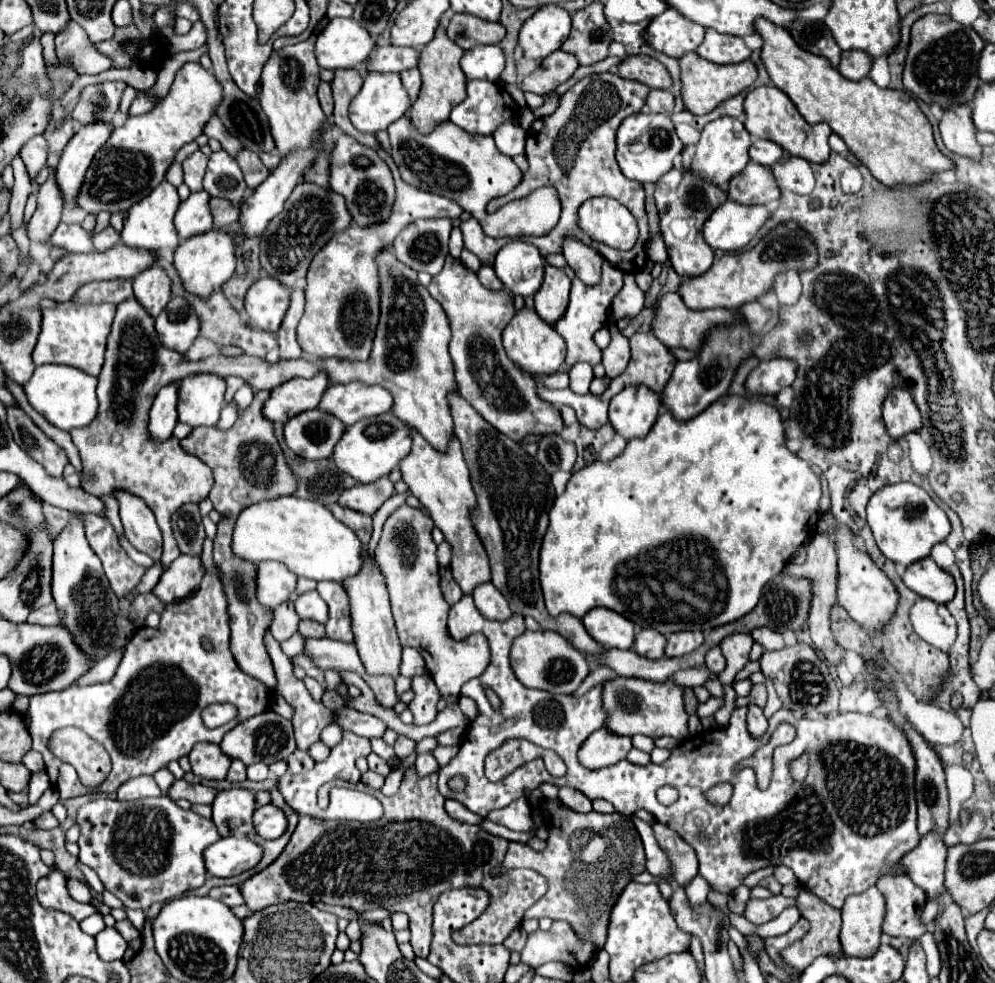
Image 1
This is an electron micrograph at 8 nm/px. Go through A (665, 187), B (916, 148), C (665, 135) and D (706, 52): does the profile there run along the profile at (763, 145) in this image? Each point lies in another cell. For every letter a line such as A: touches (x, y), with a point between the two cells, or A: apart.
A: apart
B: apart
C: apart
D: apart

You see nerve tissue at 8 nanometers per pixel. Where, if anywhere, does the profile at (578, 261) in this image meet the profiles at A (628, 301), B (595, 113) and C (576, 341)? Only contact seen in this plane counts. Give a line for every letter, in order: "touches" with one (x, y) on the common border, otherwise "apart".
A: apart
B: touches (594, 249)
C: touches (591, 284)

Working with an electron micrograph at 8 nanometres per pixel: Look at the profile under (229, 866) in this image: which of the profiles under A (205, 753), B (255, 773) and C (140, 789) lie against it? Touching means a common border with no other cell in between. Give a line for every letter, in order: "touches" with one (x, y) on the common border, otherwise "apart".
A: apart
B: apart
C: apart

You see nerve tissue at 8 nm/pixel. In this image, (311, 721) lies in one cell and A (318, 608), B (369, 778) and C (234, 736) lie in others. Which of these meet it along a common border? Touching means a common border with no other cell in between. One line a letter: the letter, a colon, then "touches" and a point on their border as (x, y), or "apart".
A: apart
B: apart
C: touches (293, 733)

